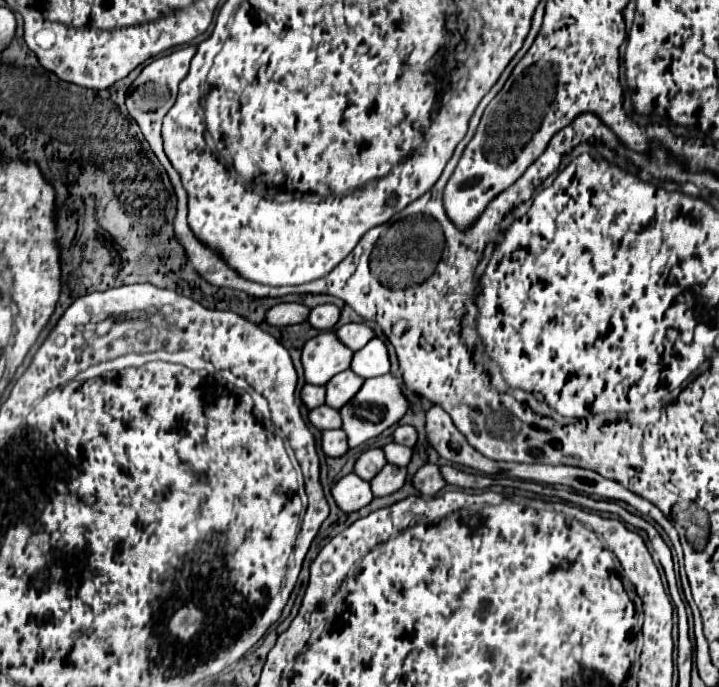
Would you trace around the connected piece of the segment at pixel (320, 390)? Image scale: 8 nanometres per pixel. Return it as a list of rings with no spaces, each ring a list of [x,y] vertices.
[[[305,385],[301,391],[301,399],[309,409],[315,409],[319,405],[325,403],[325,387],[317,387],[317,385]]]

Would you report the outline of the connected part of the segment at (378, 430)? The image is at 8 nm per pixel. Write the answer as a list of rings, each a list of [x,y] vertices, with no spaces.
[[[391,373],[367,379],[365,385],[361,387],[361,391],[341,409],[343,431],[349,437],[349,445],[359,447],[361,443],[381,435],[385,429],[389,429],[399,419],[403,419],[407,409],[409,409],[409,401],[407,401],[407,397],[403,393],[403,381],[401,379],[397,379]]]

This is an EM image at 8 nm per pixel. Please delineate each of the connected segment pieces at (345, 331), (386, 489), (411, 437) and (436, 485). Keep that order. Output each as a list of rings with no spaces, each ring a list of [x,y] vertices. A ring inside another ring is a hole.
[[[349,323],[337,329],[337,337],[353,351],[359,351],[375,337],[375,331],[367,323]]]
[[[385,465],[375,479],[371,479],[371,491],[375,497],[385,497],[399,491],[405,485],[407,469],[397,465]]]
[[[399,425],[393,433],[395,441],[401,443],[401,445],[407,445],[407,447],[415,447],[417,443],[417,429],[411,427],[411,425]]]
[[[427,463],[427,465],[423,465],[423,467],[417,471],[417,475],[413,477],[413,485],[415,485],[423,495],[433,497],[433,495],[437,495],[447,483],[445,483],[443,475],[439,475],[439,465]]]

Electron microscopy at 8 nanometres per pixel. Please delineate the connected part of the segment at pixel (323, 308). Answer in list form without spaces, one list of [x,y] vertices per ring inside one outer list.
[[[319,305],[315,309],[311,309],[311,315],[309,315],[309,323],[315,327],[315,329],[333,329],[335,323],[339,321],[339,307],[335,305]]]

